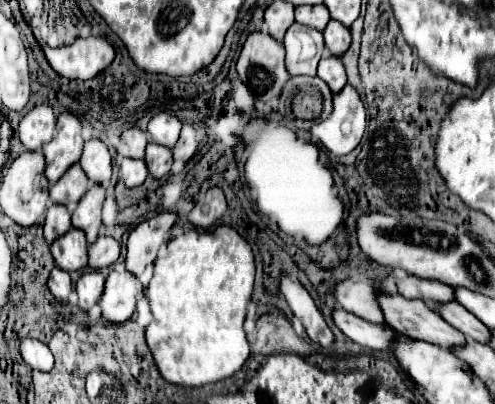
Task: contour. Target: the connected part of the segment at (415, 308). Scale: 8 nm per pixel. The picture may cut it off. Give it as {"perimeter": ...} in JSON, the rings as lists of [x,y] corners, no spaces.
{"perimeter":[[[381,294],[379,304],[385,314],[385,322],[413,340],[431,342],[449,350],[465,346],[467,342],[457,328],[447,324],[421,300],[407,300],[401,294]]]}

